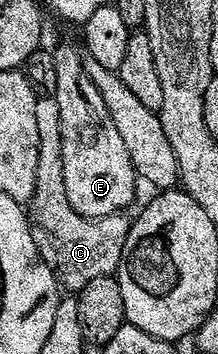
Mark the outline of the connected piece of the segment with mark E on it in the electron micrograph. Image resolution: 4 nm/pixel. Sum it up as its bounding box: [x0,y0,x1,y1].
[53,44,135,216]

